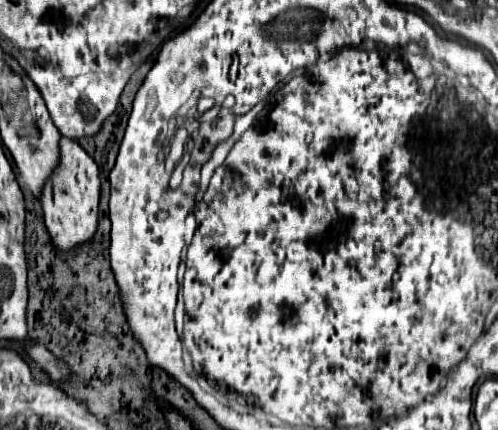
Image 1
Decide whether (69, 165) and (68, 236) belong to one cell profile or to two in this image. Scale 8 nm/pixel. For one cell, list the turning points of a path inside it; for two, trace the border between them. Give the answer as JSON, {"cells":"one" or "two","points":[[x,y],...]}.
{"cells":"one","points":[[57,196]]}

